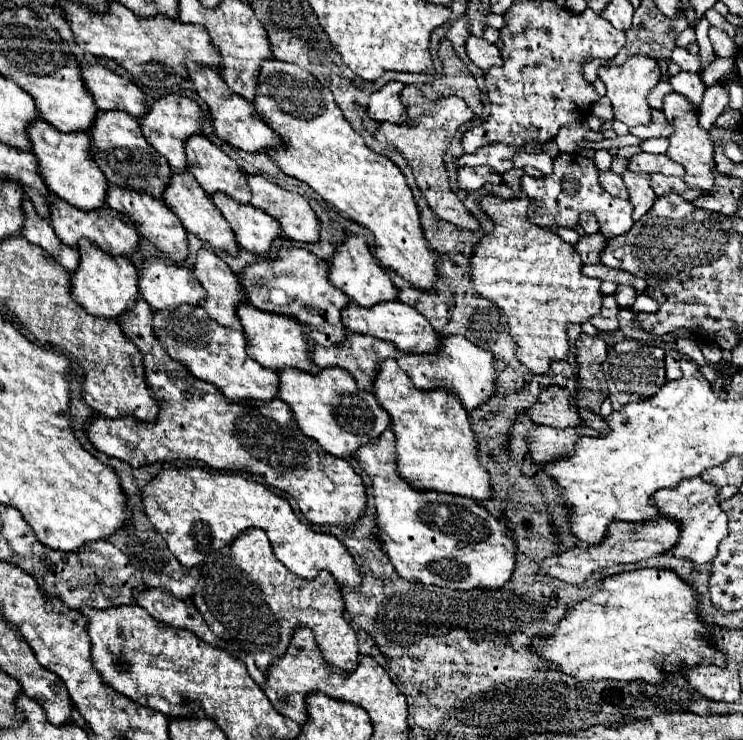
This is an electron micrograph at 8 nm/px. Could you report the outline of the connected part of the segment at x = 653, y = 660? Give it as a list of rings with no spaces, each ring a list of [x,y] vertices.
[[[643,568],[631,570],[617,576],[607,576],[601,580],[597,592],[589,598],[577,602],[569,608],[569,612],[557,622],[555,630],[547,636],[533,636],[529,650],[543,658],[549,664],[555,664],[559,672],[571,674],[579,682],[585,680],[645,680],[649,684],[659,684],[665,678],[665,664],[673,664],[675,668],[693,666],[693,664],[717,664],[725,666],[725,656],[715,650],[709,636],[715,626],[707,626],[699,618],[699,600],[697,592],[689,588],[677,574]]]

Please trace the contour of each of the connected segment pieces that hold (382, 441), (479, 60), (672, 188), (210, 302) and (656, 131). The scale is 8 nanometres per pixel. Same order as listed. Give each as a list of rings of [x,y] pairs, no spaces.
[[[391,430],[359,446],[353,456],[371,478],[379,540],[401,578],[451,590],[499,588],[511,578],[515,550],[513,540],[503,530],[503,520],[491,516],[471,498],[457,498],[455,494],[435,490],[415,490],[407,482],[401,482],[397,474],[395,434]]]
[[[469,36],[467,42],[465,42],[465,50],[467,50],[471,62],[475,66],[479,66],[481,70],[489,70],[491,66],[501,66],[503,64],[499,50],[493,44],[489,44],[485,38]]]
[[[651,174],[651,188],[657,196],[665,196],[665,194],[679,194],[685,200],[697,198],[701,194],[701,190],[689,190],[685,186],[685,182],[681,182],[681,178],[673,178],[673,176],[663,176],[663,174]]]
[[[205,246],[197,252],[193,272],[205,288],[205,298],[199,304],[219,324],[241,330],[235,306],[237,302],[247,302],[247,298],[233,270],[211,248]]]
[[[653,110],[651,112],[651,122],[647,126],[629,128],[629,134],[637,136],[639,140],[647,140],[647,138],[669,136],[671,130],[673,130],[673,126],[669,126],[669,122],[665,122],[665,114],[661,114],[661,110]]]

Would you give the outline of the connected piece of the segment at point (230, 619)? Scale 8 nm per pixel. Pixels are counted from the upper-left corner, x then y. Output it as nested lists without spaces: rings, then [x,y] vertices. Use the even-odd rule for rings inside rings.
[[[247,528],[241,532],[229,546],[211,552],[201,566],[201,576],[193,592],[193,604],[201,612],[207,626],[225,642],[237,646],[245,654],[251,654],[255,660],[255,666],[263,672],[273,664],[273,660],[281,658],[289,646],[289,638],[293,636],[293,630],[297,626],[309,626],[315,634],[315,640],[319,644],[319,650],[323,652],[325,660],[335,666],[343,668],[347,672],[357,668],[357,636],[355,630],[347,624],[343,618],[343,594],[337,586],[335,578],[329,572],[317,574],[313,580],[299,578],[289,568],[285,568],[273,554],[267,534],[261,528]]]

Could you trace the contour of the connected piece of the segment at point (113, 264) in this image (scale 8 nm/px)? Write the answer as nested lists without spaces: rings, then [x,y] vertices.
[[[81,240],[77,244],[77,252],[79,252],[79,266],[71,274],[73,300],[81,304],[89,314],[101,316],[101,318],[117,318],[125,310],[129,310],[129,306],[133,306],[133,302],[139,296],[139,290],[137,290],[139,276],[133,262],[127,256],[105,254],[89,240]]]

